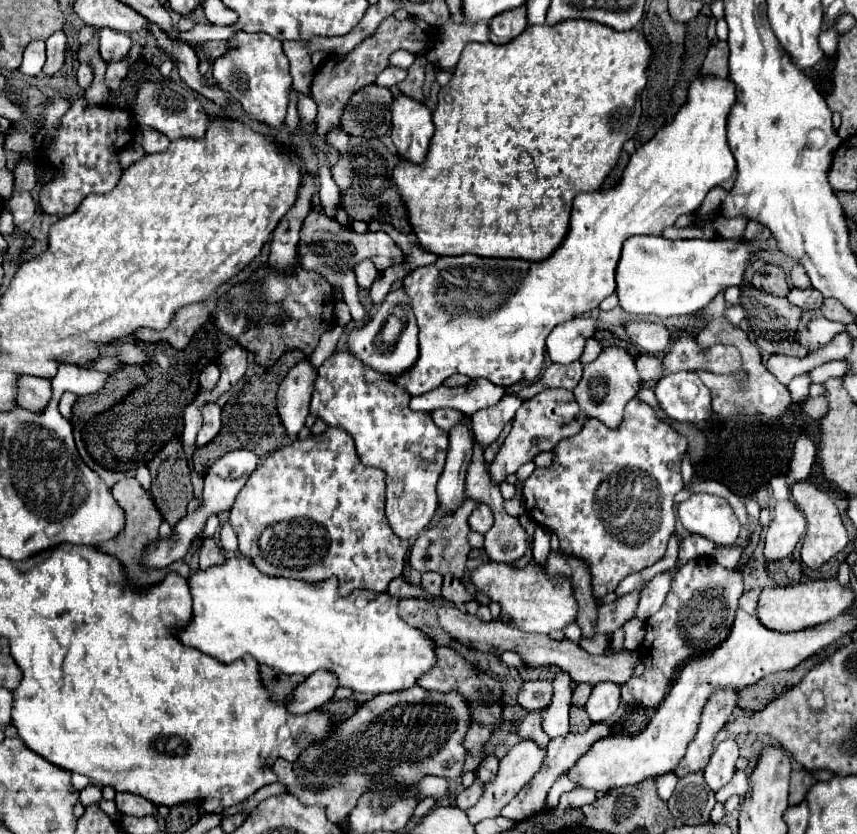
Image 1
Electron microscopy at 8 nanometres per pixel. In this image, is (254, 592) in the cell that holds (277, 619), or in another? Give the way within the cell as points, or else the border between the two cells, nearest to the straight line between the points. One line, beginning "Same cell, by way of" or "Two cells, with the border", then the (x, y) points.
Same cell, by way of (266, 605)

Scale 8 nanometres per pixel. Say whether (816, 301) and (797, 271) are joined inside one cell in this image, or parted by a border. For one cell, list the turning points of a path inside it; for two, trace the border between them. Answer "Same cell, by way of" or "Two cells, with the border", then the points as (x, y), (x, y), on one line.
Two cells, with the border (791, 287), (801, 289), (808, 289), (812, 287)

